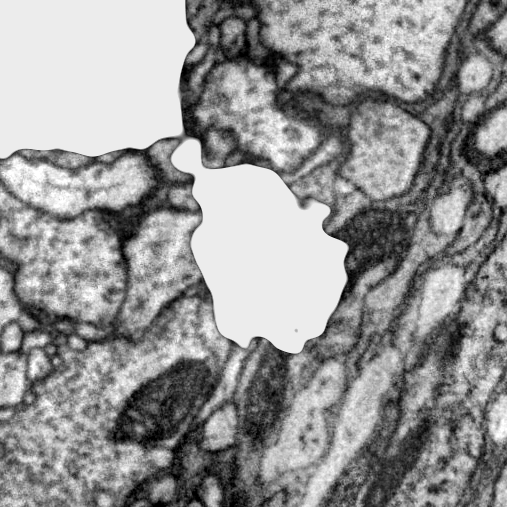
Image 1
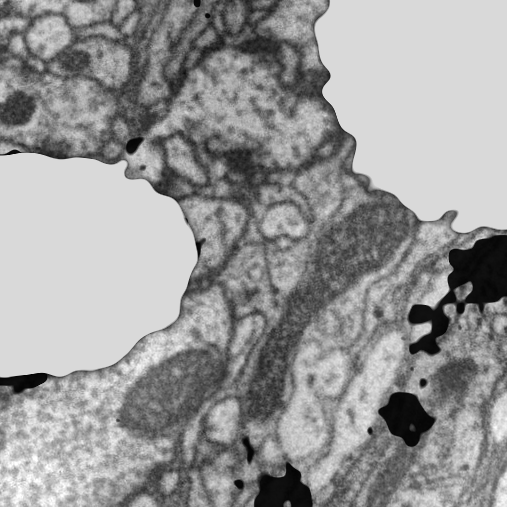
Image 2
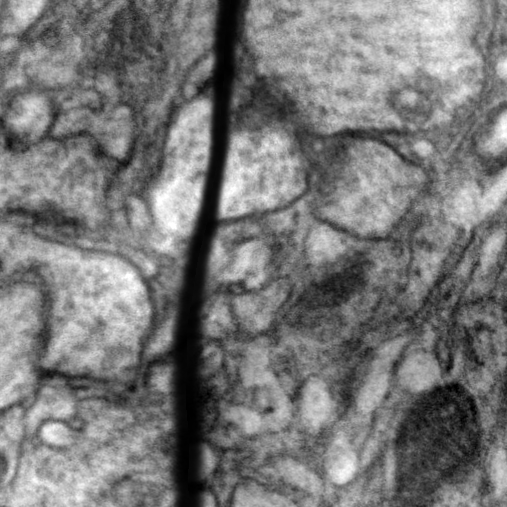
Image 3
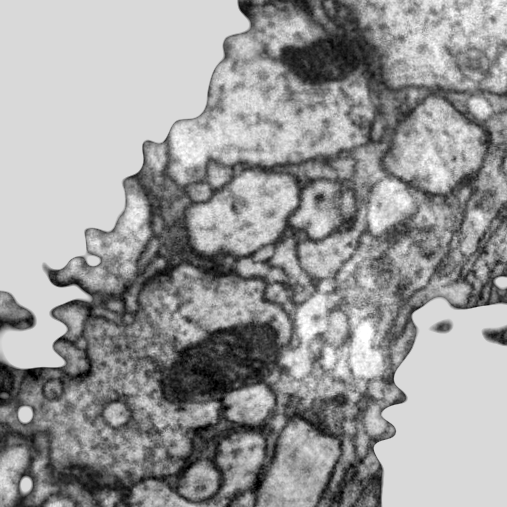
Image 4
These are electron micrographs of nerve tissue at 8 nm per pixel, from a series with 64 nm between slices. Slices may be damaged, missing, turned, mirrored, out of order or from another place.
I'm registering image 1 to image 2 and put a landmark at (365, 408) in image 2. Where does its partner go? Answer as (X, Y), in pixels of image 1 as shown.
(366, 416)

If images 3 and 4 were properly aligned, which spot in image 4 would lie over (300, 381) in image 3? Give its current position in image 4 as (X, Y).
(349, 330)

